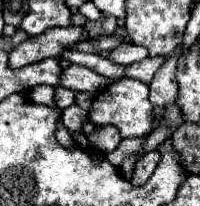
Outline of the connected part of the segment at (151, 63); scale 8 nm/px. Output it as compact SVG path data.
M146 57L144 61L136 61L126 67L126 77L150 83L154 73L164 65L164 61L166 61L166 57Z

